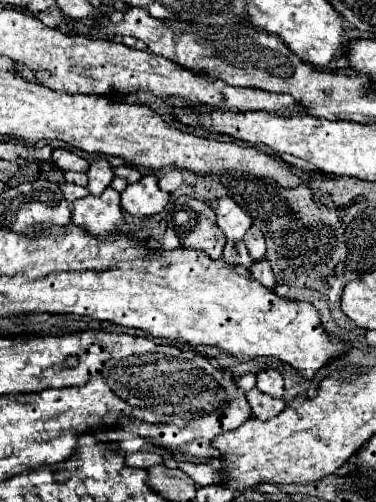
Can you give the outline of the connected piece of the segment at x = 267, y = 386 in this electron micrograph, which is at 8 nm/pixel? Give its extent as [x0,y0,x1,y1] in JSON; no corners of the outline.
[257,368,283,398]

